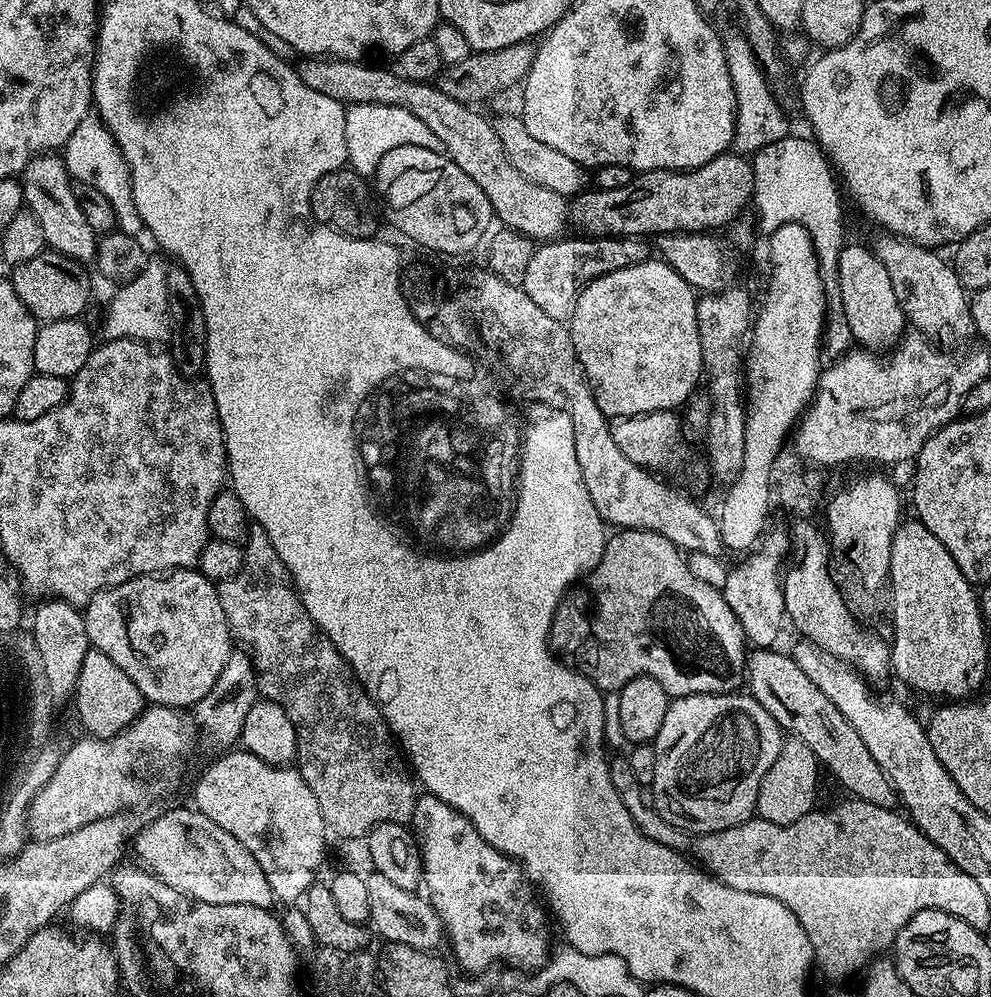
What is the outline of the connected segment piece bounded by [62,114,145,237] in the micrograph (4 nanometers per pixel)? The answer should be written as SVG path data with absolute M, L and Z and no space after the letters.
M89 114L82 122L78 122L78 130L70 134L68 143L62 149L62 159L73 181L89 184L102 190L102 194L106 194L106 202L114 206L116 228L119 231L134 237L139 237L145 231L142 218L134 206L132 179L128 173L128 164L124 161L124 155L120 152L116 139L112 137L112 130L104 125L99 115Z

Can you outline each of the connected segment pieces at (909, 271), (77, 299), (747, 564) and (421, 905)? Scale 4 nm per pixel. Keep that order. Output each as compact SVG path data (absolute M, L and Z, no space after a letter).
M880 234L874 243L874 251L886 266L886 274L890 274L890 283L894 285L894 294L904 305L907 323L915 331L929 338L944 336L947 332L964 336L973 331L972 309L966 289L960 283L955 267L949 261L947 264L939 251L923 248L913 240L891 234Z
M45 250L30 262L22 262L11 269L10 279L18 298L29 308L37 321L75 320L83 317L88 295L92 292L92 280L83 263L61 252Z
M773 530L765 531L764 535L760 537L759 544L755 549L749 551L743 557L744 560L735 569L734 567L729 571L726 578L725 586L722 589L726 602L730 606L730 610L734 610L734 614L738 618L738 622L742 626L744 635L749 645L756 648L771 648L777 642L776 639L780 636L780 623L785 623L786 617L784 615L784 589L782 587L782 567L780 563L786 560L790 552L790 536L787 531L772 532Z
M372 870L366 876L366 890L370 890L371 927L381 936L381 941L402 946L414 946L414 950L435 953L440 940L445 939L444 923L438 918L434 906L423 895L402 890L402 886L394 886L386 874L378 874Z

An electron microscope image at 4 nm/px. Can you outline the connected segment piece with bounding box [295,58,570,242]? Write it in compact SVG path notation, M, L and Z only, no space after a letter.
M304 58L301 61L301 64L295 65L295 70L302 80L312 90L318 90L330 98L339 100L345 106L349 104L401 104L412 114L422 118L422 122L426 122L426 126L430 126L430 130L434 130L440 147L448 159L454 161L467 176L474 178L474 182L478 182L478 186L482 186L482 194L486 194L495 219L500 220L499 223L503 227L514 228L522 234L532 237L533 241L548 242L559 237L563 233L560 231L570 224L570 204L565 196L554 190L546 190L546 186L538 186L538 182L530 182L530 178L518 174L518 170L510 162L510 158L498 138L493 121L479 116L475 107L450 98L450 94L442 94L442 90L437 88L435 83L420 83L400 78L388 66L375 68L374 65L368 64L372 62L337 60L335 58Z

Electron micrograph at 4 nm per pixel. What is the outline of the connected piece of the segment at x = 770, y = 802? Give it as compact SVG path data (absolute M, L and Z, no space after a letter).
M795 738L783 741L778 750L778 758L774 758L774 766L766 770L758 786L755 815L766 822L775 824L793 824L798 822L817 807L816 783L820 780L821 765L816 759L814 750L806 746L806 742Z

